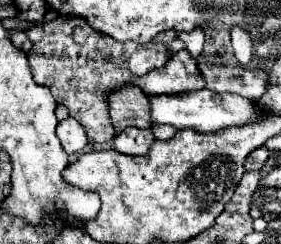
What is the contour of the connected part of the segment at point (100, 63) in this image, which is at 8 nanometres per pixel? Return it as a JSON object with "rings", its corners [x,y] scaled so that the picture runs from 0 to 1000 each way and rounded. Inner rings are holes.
{"rings":[[[206,66],[199,82],[135,98],[93,131],[114,172],[114,205],[100,213],[114,311],[135,344],[171,352],[192,410],[228,426],[249,475],[306,525],[320,582],[391,582],[413,541],[384,475],[384,393],[512,295],[470,287],[470,262],[441,238],[441,213],[420,238],[399,238],[399,221],[363,230],[349,197],[263,172],[263,156],[242,148],[242,115],[320,115],[320,98],[278,66]]]}

